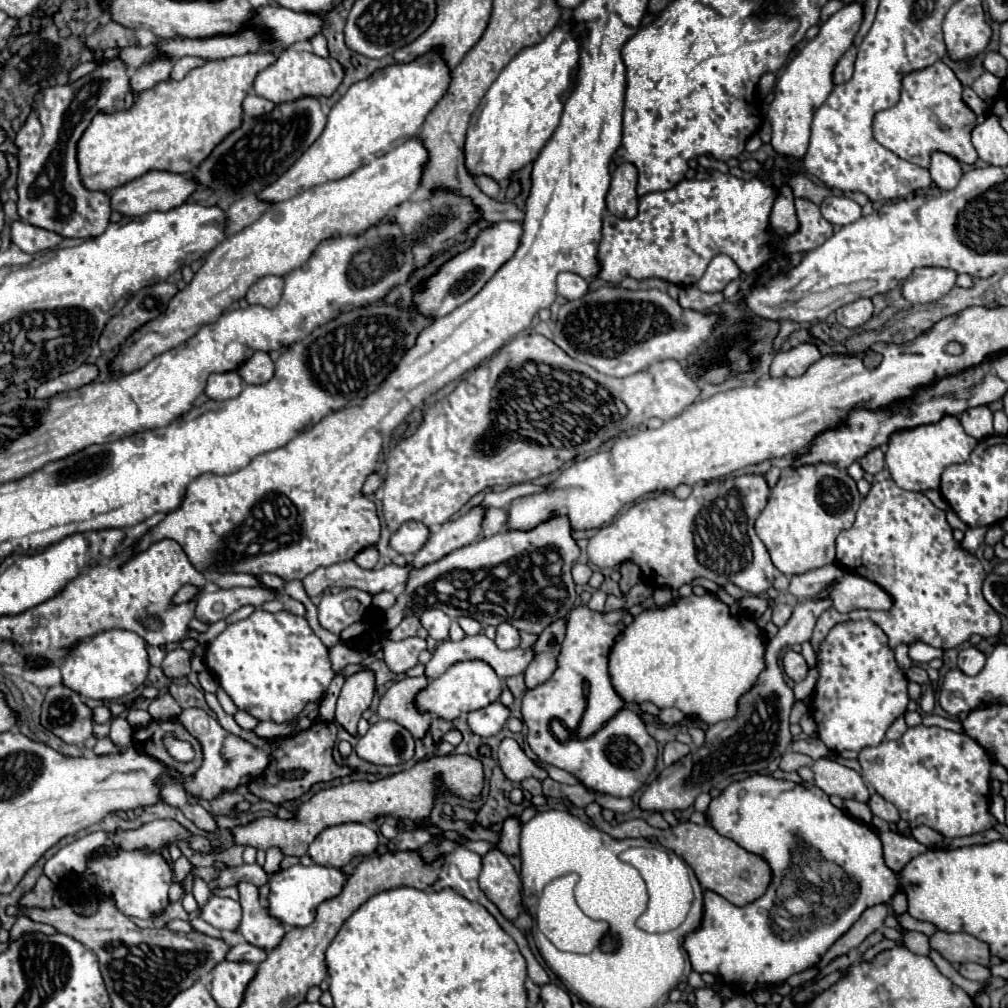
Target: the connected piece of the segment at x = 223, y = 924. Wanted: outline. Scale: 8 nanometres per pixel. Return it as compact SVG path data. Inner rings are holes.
M211 896L197 916L219 930L237 930L241 922L241 904L231 898Z

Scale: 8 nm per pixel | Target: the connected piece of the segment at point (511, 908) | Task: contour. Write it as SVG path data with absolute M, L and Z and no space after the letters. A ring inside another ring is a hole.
M501 850L483 856L479 888L499 906L507 920L515 920L521 912L521 878Z

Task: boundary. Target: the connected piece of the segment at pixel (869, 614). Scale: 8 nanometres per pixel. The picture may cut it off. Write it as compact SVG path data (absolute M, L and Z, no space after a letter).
M881 480L871 486L853 526L837 536L837 562L845 570L881 586L893 598L893 606L883 612L853 610L839 614L825 610L817 618L811 636L815 652L819 652L819 644L833 626L849 620L873 620L887 634L891 648L925 642L949 650L965 644L971 634L993 638L1001 630L999 614L981 594L985 580L981 562L953 540L953 528L943 510L921 492L903 490L893 480Z

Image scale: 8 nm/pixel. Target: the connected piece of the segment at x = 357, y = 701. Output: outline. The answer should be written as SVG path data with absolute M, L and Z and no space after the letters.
M359 670L345 680L337 700L335 720L351 736L357 736L357 722L361 714L369 708L373 694L375 694L375 676L371 670Z

